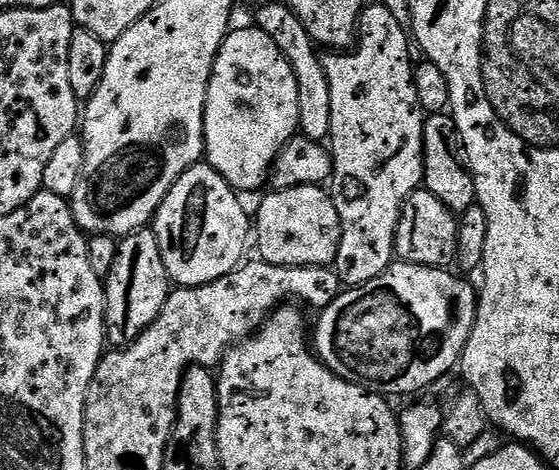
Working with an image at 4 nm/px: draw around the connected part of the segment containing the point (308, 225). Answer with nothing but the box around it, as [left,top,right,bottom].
[255,185,341,267]

